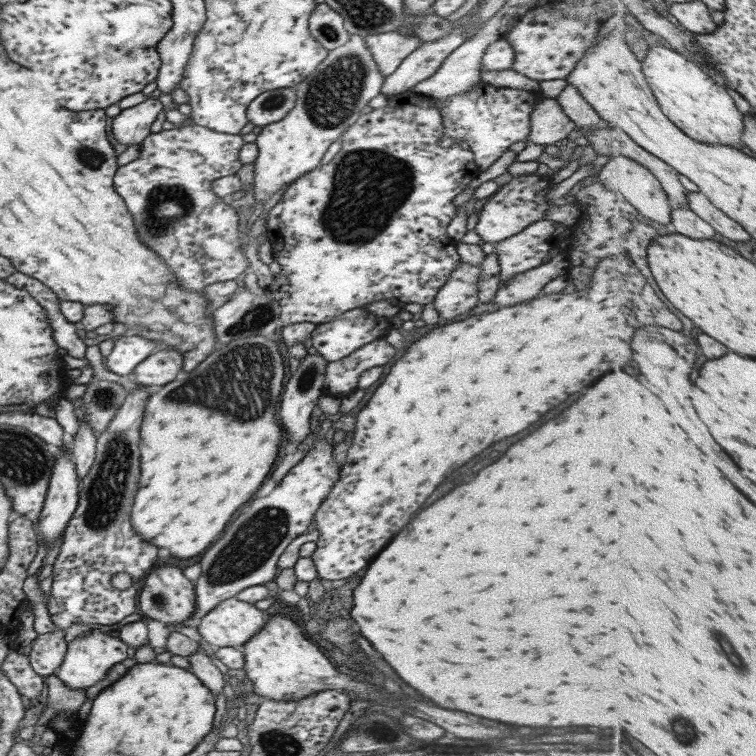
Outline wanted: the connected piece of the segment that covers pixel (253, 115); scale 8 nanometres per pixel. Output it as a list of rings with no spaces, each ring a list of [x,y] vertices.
[[[294,88],[269,90],[254,98],[247,110],[247,120],[255,126],[264,127],[283,120],[296,104]]]

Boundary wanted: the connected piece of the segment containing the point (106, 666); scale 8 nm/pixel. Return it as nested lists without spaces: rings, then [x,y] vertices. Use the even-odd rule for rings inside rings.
[[[91,628],[83,634],[67,643],[66,656],[64,662],[60,664],[60,668],[54,674],[70,688],[74,690],[87,690],[90,686],[98,684],[102,678],[106,678],[106,674],[110,672],[110,668],[122,660],[128,658],[128,649],[122,639],[111,636],[109,629]]]

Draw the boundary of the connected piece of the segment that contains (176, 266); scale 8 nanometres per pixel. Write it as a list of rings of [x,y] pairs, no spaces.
[[[188,121],[182,127],[146,136],[140,144],[139,157],[118,167],[114,174],[114,188],[128,206],[128,212],[134,216],[140,238],[164,258],[178,284],[188,290],[202,291],[214,282],[225,280],[240,281],[250,270],[251,264],[242,251],[240,241],[244,218],[230,205],[230,199],[220,198],[212,191],[212,182],[224,176],[236,175],[242,168],[239,152],[244,143],[240,135],[213,132],[210,128],[198,127]]]

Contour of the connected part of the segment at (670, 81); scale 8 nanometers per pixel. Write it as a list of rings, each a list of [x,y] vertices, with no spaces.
[[[666,42],[649,47],[647,57],[642,58],[646,78],[650,80],[654,94],[658,96],[662,110],[675,124],[700,142],[724,144],[742,148],[746,129],[746,114],[738,110],[736,101],[716,78],[704,67],[686,55],[672,50]]]

